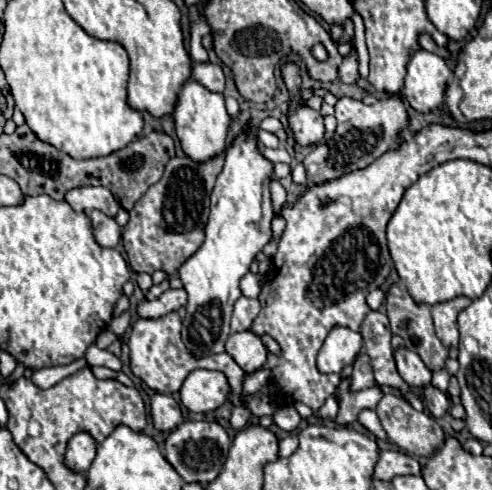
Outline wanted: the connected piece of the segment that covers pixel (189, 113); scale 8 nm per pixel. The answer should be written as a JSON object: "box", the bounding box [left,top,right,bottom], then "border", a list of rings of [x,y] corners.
{"box":[174,80,230,162],"border":[[[188,80],[178,96],[176,108],[174,108],[174,122],[176,122],[176,134],[180,138],[182,150],[196,162],[204,162],[212,158],[214,154],[220,154],[226,146],[226,134],[230,128],[230,116],[224,106],[224,96],[208,90],[206,86],[200,86],[196,80]]]}

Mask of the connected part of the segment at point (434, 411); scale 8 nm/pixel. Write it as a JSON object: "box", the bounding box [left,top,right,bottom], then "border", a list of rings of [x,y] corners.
{"box":[424,386,448,418],"border":[[[428,386],[424,388],[424,404],[426,404],[426,410],[434,416],[434,418],[442,418],[446,412],[448,412],[448,398],[444,392],[440,392],[438,388],[434,386]]]}

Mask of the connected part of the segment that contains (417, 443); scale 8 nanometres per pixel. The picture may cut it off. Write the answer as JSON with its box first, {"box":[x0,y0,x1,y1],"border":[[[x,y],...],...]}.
{"box":[376,394,444,456],"border":[[[384,394],[380,404],[376,406],[376,414],[382,422],[382,428],[388,434],[388,440],[394,442],[400,450],[404,450],[410,456],[430,456],[442,442],[444,442],[444,432],[436,424],[432,416],[426,416],[424,412],[416,412],[404,398],[394,396],[394,394]]]}

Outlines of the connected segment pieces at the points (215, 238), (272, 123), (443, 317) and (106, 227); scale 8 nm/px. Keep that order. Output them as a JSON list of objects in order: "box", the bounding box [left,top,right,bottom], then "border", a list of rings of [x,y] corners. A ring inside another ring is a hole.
[{"box":[178,132,272,358],"border":[[[256,132],[244,136],[238,134],[234,142],[226,148],[226,162],[224,168],[216,180],[216,186],[212,190],[212,206],[210,206],[210,218],[204,228],[206,238],[202,246],[180,266],[178,274],[184,284],[184,290],[188,294],[186,302],[186,318],[182,320],[182,342],[184,346],[196,356],[204,358],[210,354],[224,352],[224,342],[230,336],[230,316],[234,302],[242,296],[240,280],[244,274],[250,272],[250,264],[254,262],[256,254],[262,252],[262,248],[272,240],[272,204],[270,204],[270,176],[272,176],[272,164],[258,154],[256,150]]]},{"box":[260,118,288,144],"border":[[[266,118],[260,122],[260,128],[262,130],[268,130],[272,134],[276,134],[276,138],[284,144],[288,140],[288,132],[286,132],[286,126],[278,120],[278,118]]]},{"box":[432,296,470,348],"border":[[[456,296],[446,302],[438,302],[432,306],[432,318],[438,338],[446,348],[458,346],[458,322],[456,316],[470,304],[468,296]]]},{"box":[88,210,122,248],"border":[[[90,210],[88,216],[92,220],[92,228],[94,228],[94,236],[96,236],[98,244],[104,248],[116,248],[116,244],[120,242],[120,236],[122,236],[122,228],[116,224],[116,220],[108,218],[100,210]]]}]

